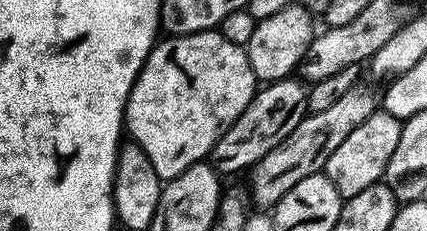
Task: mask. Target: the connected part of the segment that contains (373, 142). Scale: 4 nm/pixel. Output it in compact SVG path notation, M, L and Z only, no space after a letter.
M377 111L365 118L357 127L348 129L340 137L339 146L332 153L327 154L325 170L329 183L333 183L333 187L337 187L340 197L346 199L358 195L359 192L365 191L365 187L371 187L383 181L383 173L389 167L389 158L393 155L393 150L397 148L397 139L401 139L402 130L403 121L400 118L389 115L385 111Z

